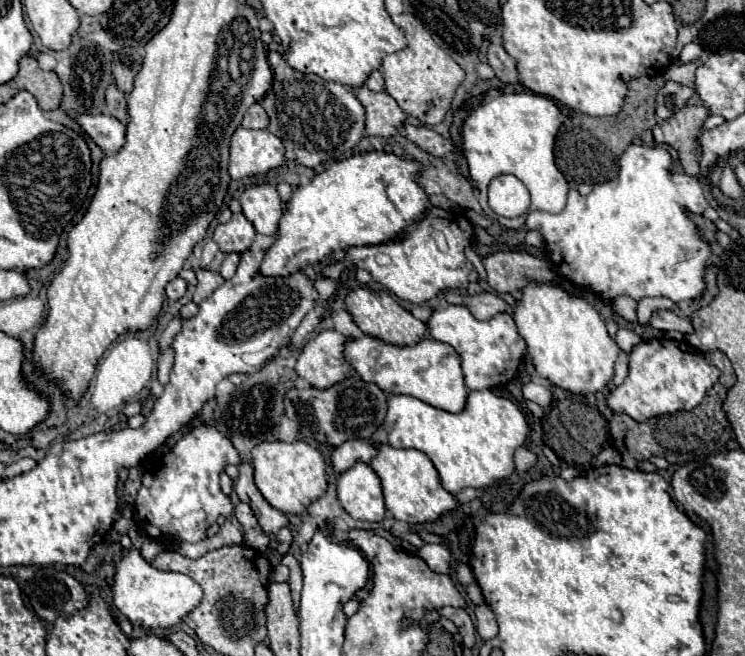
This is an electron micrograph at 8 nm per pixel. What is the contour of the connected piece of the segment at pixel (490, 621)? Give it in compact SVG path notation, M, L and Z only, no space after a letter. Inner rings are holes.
M476 605L474 607L474 617L476 617L476 631L482 639L492 639L498 633L498 625L494 619L494 613L486 605Z

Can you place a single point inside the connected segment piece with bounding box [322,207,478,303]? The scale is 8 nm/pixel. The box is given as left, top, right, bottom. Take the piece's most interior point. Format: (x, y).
(413, 268)

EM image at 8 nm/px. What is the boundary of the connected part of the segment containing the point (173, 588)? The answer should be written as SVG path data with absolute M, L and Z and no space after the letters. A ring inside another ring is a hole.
M136 525L128 531L128 535L132 539L132 549L116 563L116 573L112 583L114 607L122 615L126 615L132 625L144 627L146 631L174 627L200 603L202 589L188 575L160 571L160 569L154 569L150 563L146 563L140 555L140 545L138 545L146 541L146 535Z

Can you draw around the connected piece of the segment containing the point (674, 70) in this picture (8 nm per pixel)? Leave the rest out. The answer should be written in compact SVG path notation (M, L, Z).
M692 61L692 63L672 63L666 71L664 71L664 81L674 81L674 83L680 83L680 85L694 85L694 71L698 67L698 61Z

